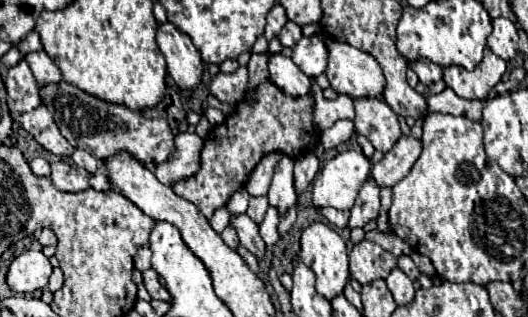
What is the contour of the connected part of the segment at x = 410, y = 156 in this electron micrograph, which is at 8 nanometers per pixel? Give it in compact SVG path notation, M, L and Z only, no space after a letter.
M401 135L401 139L393 145L393 149L385 153L385 157L379 163L373 165L371 175L377 181L377 185L393 187L399 179L403 179L411 171L421 151L423 151L421 139L413 135Z

